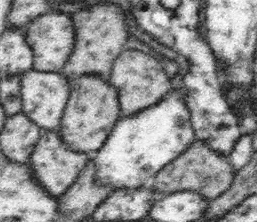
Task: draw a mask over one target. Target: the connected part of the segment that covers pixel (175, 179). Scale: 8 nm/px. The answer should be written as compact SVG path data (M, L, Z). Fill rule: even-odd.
M196 140L177 159L166 165L149 186L158 197L178 191L194 191L204 199L212 201L230 189L234 177L236 177L236 172L230 164L229 157L216 154L206 142Z

